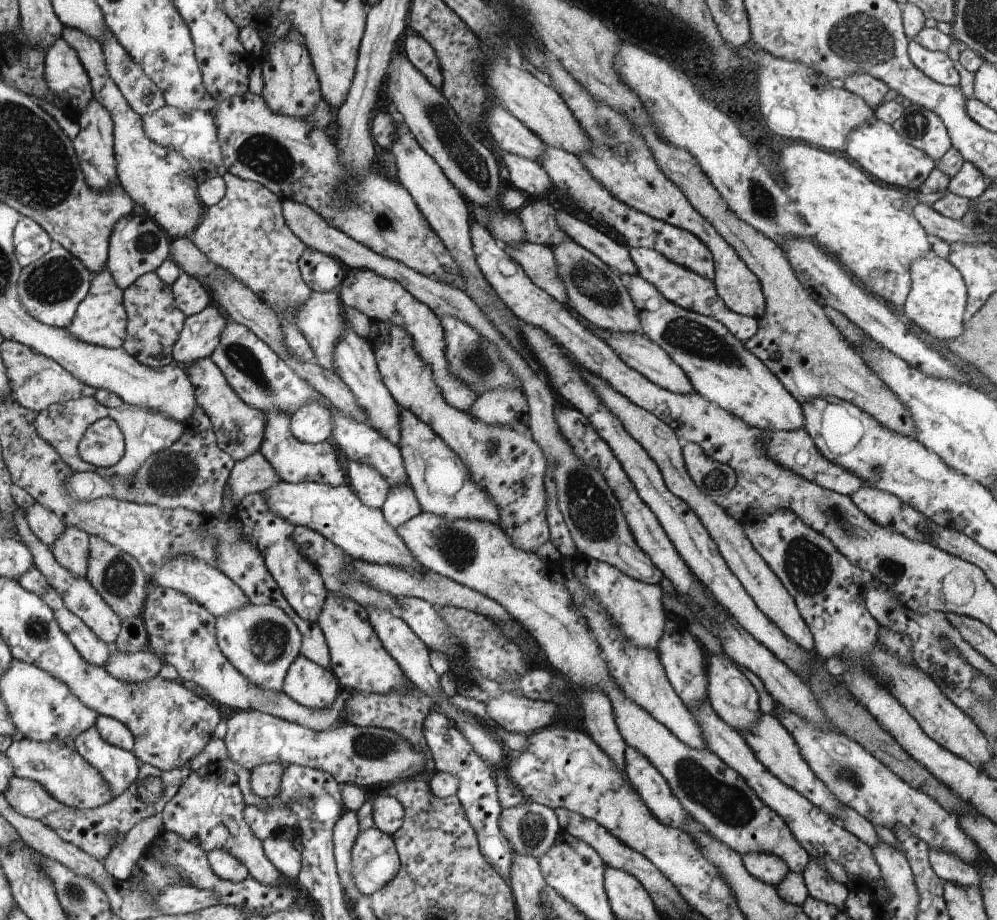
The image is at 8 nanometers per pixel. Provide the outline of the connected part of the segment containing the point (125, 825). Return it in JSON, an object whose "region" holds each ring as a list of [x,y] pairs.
{"region":[[[141,763],[139,777],[122,796],[94,809],[78,809],[64,805],[62,810],[50,812],[42,818],[42,824],[54,830],[65,842],[80,848],[88,856],[104,861],[112,850],[112,838],[126,835],[138,822],[163,812],[164,806],[178,793],[184,780],[191,774],[190,764],[174,770],[162,771],[147,763]]]}

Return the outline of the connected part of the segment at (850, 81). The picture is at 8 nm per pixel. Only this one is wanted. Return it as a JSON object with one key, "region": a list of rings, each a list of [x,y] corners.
{"region":[[[854,74],[844,79],[844,89],[862,98],[872,111],[876,111],[884,102],[889,92],[888,86],[879,79],[868,74]]]}

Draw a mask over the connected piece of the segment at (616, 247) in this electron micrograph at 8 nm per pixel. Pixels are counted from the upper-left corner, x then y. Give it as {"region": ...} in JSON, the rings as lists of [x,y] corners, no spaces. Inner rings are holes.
{"region":[[[556,210],[556,220],[572,241],[578,243],[585,250],[591,251],[614,271],[618,271],[622,276],[638,274],[628,247],[618,244],[604,232],[596,230],[588,222],[578,220],[576,216],[572,216],[564,210]]]}

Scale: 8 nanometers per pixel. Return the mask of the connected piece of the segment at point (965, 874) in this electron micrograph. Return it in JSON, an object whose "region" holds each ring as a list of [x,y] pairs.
{"region":[[[929,850],[929,864],[934,873],[944,882],[949,881],[959,886],[981,886],[978,869],[964,864],[960,858],[944,850]]]}

